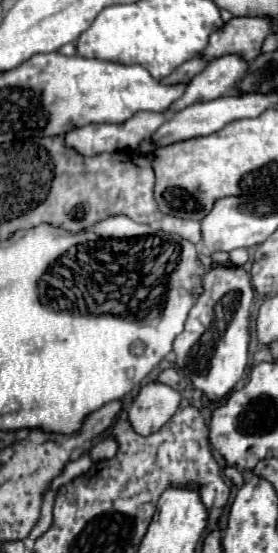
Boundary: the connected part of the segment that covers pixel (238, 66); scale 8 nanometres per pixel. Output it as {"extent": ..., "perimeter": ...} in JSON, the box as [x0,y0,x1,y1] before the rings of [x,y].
{"extent":[169,55,247,113],"perimeter":[[[225,55],[207,63],[205,71],[201,71],[187,83],[185,93],[181,95],[181,99],[177,99],[177,103],[173,103],[173,107],[169,107],[169,113],[177,113],[199,101],[211,101],[227,95],[237,85],[237,81],[245,77],[245,73],[247,63],[237,55]]]}

